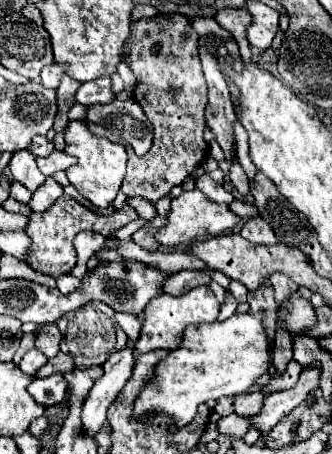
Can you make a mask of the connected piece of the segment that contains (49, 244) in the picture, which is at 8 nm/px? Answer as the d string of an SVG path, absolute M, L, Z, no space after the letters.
M62 196L46 212L32 212L30 214L26 234L32 238L32 254L28 258L28 264L44 274L52 274L52 276L66 274L76 266L76 260L78 260L76 248L74 248L74 238L78 232L94 230L94 232L102 234L104 238L112 238L116 230L120 230L122 226L126 226L128 222L132 222L136 218L138 218L138 212L128 204L122 204L122 208L118 212L114 212L112 216L102 216L98 212L88 210L86 206L82 206L74 198Z

